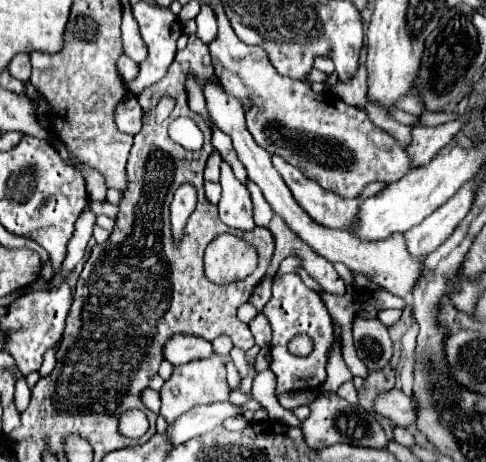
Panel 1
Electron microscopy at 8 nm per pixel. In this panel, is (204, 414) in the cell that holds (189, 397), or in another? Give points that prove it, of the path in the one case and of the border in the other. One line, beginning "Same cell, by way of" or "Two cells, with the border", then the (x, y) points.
Two cells, with the border (169, 423), (172, 423), (177, 417), (180, 417), (182, 414), (185, 414), (187, 411), (190, 411), (192, 408), (195, 408), (196, 406), (228, 401)

